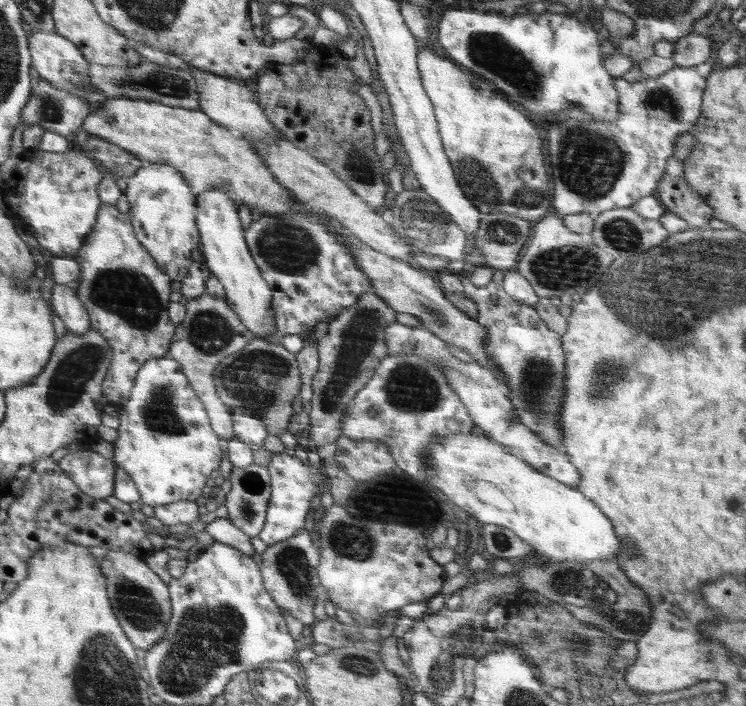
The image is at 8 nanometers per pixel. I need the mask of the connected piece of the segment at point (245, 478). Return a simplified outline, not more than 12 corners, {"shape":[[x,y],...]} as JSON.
{"shape":[[233,466],[229,521],[250,538],[265,525],[267,467]]}

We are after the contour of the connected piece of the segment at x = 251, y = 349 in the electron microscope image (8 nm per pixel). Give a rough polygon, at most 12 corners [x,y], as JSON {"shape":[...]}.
{"shape":[[252,339],[213,372],[217,395],[286,450],[302,381],[295,354]]}

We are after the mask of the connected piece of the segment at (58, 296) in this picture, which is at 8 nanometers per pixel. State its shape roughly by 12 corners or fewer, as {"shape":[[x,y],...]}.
{"shape":[[55,284],[53,311],[68,331],[91,327],[89,314],[74,289]]}

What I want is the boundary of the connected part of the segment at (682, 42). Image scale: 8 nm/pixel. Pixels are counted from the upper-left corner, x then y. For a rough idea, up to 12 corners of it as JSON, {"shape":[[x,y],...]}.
{"shape":[[692,32],[673,44],[676,67],[704,64],[712,52],[707,35]]}

